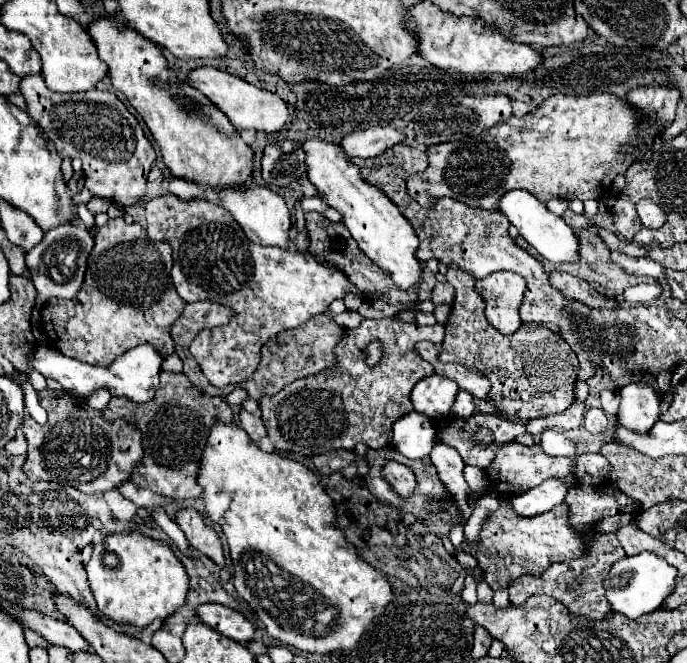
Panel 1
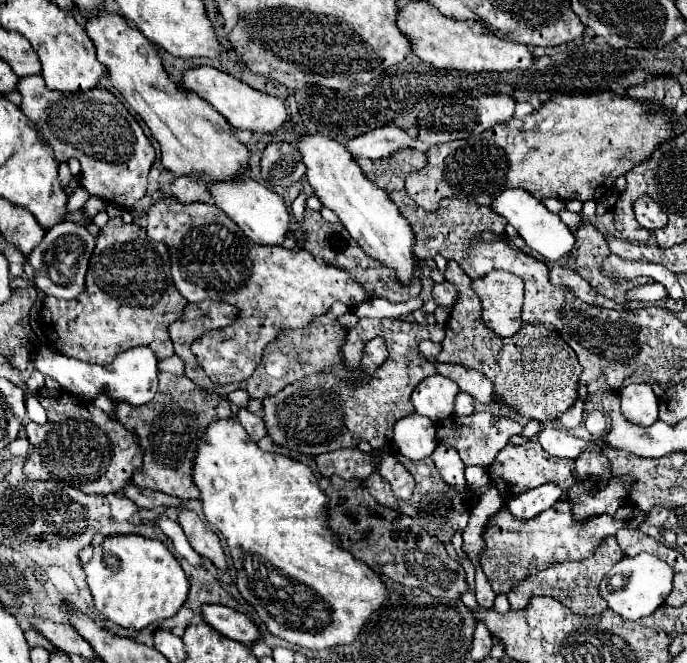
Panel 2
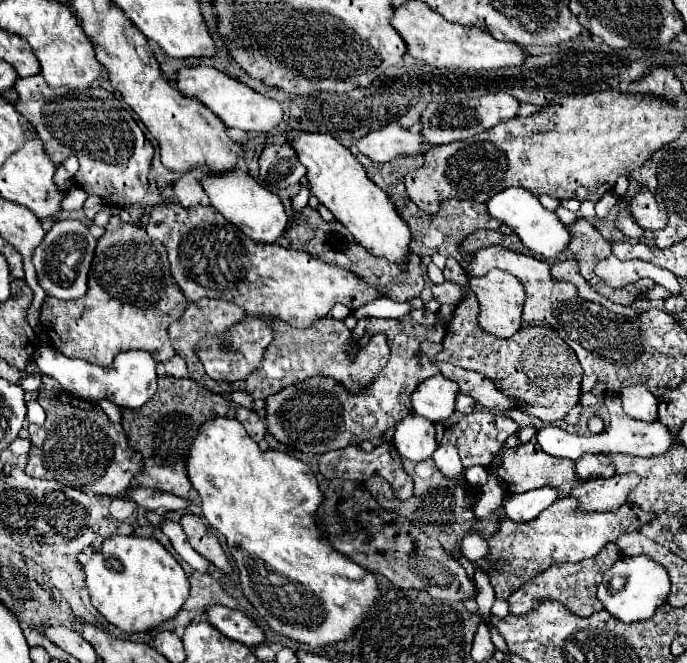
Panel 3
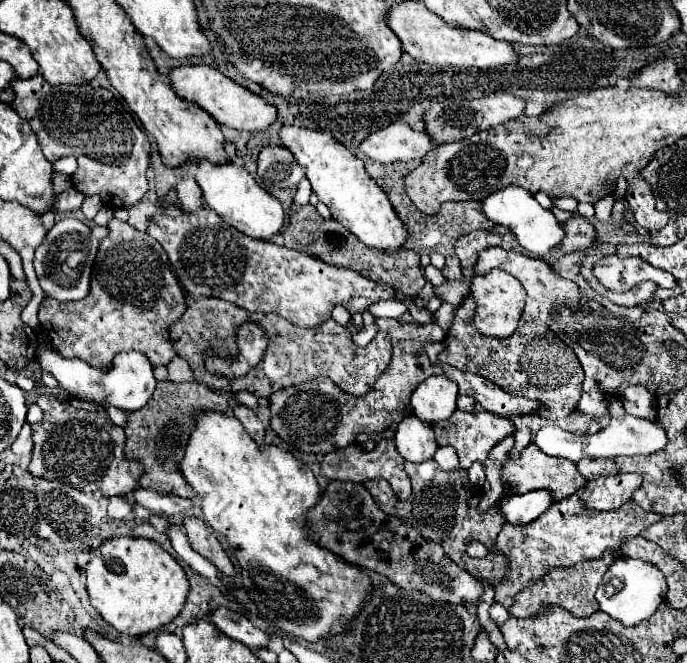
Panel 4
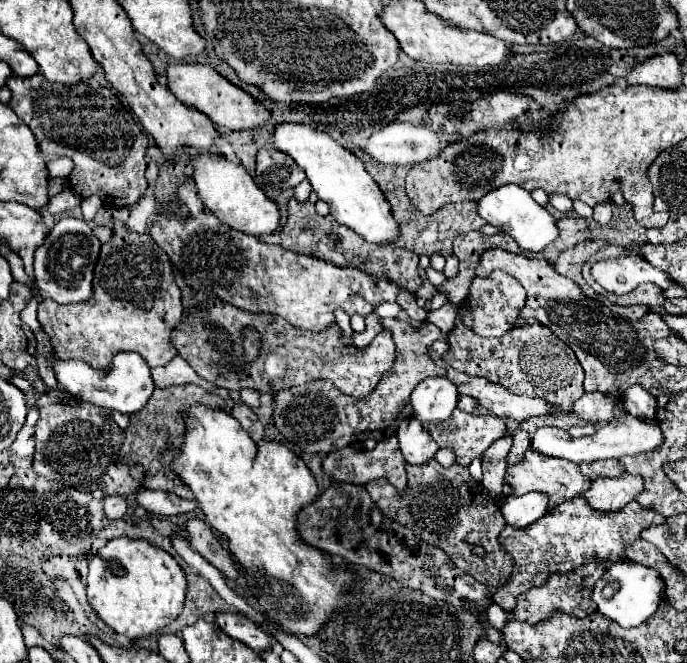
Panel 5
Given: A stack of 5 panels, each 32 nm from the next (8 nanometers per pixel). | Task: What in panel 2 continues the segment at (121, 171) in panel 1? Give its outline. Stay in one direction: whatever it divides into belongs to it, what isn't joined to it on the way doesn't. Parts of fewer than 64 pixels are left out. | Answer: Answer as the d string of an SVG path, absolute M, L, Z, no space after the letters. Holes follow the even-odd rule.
M40 74L20 78L16 84L16 90L22 94L20 110L24 112L24 116L30 122L34 122L42 140L52 146L54 158L68 160L68 158L76 156L80 160L80 184L82 184L82 188L86 188L90 194L106 198L110 204L116 204L116 206L126 208L126 210L132 208L134 202L144 198L146 178L148 178L148 172L150 172L154 156L156 156L154 146L144 136L136 118L124 108L124 104L112 92L92 88L92 90L78 92L78 94L64 94L64 92L46 88L44 78Z

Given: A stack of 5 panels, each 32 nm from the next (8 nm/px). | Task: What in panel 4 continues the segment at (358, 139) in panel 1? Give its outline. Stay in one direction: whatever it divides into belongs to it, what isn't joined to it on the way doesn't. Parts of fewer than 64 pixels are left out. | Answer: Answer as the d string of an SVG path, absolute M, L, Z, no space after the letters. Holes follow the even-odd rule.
M392 122L384 130L370 134L358 150L376 162L410 162L424 160L424 156L436 150L440 144L430 138L426 130L414 130L404 122Z

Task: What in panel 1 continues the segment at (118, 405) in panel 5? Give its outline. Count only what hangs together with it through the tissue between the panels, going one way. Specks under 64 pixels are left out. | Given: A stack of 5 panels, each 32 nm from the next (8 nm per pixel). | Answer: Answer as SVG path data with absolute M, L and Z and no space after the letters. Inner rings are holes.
M42 344L32 352L32 368L38 370L44 378L52 378L56 382L62 384L62 388L74 396L90 396L100 388L110 390L112 396L122 396L132 400L134 404L142 404L154 398L154 392L158 390L158 376L160 376L160 364L162 358L160 354L150 346L150 344L140 344L136 348L130 348L128 352L124 352L122 356L118 356L110 366L102 368L102 366L92 366L86 362L80 362L76 358L68 358L62 356L62 352L58 352L56 348Z

